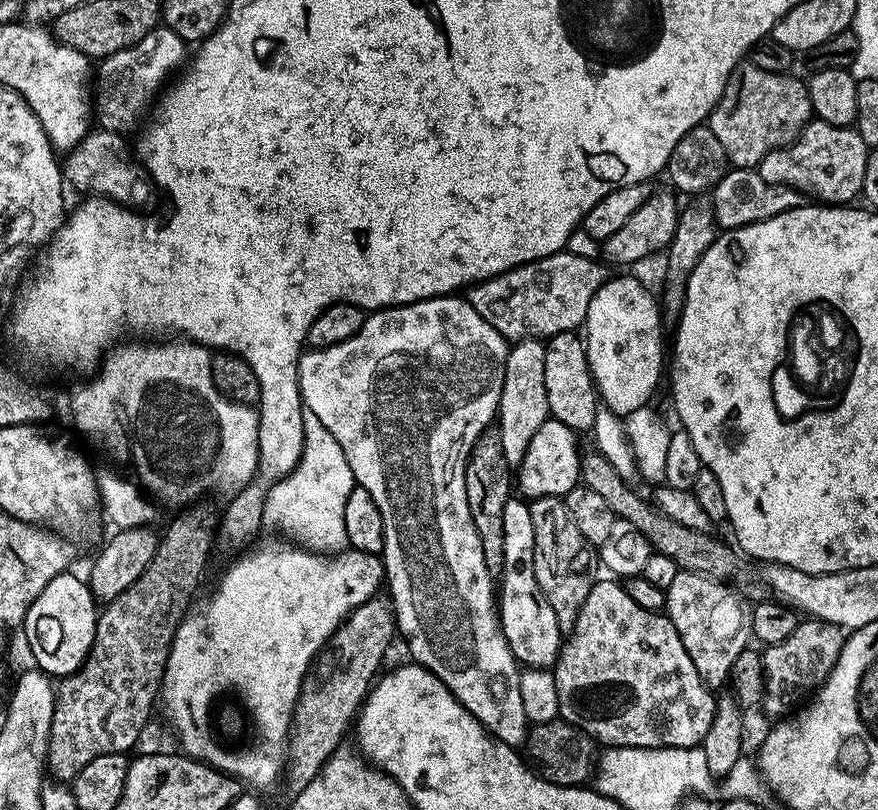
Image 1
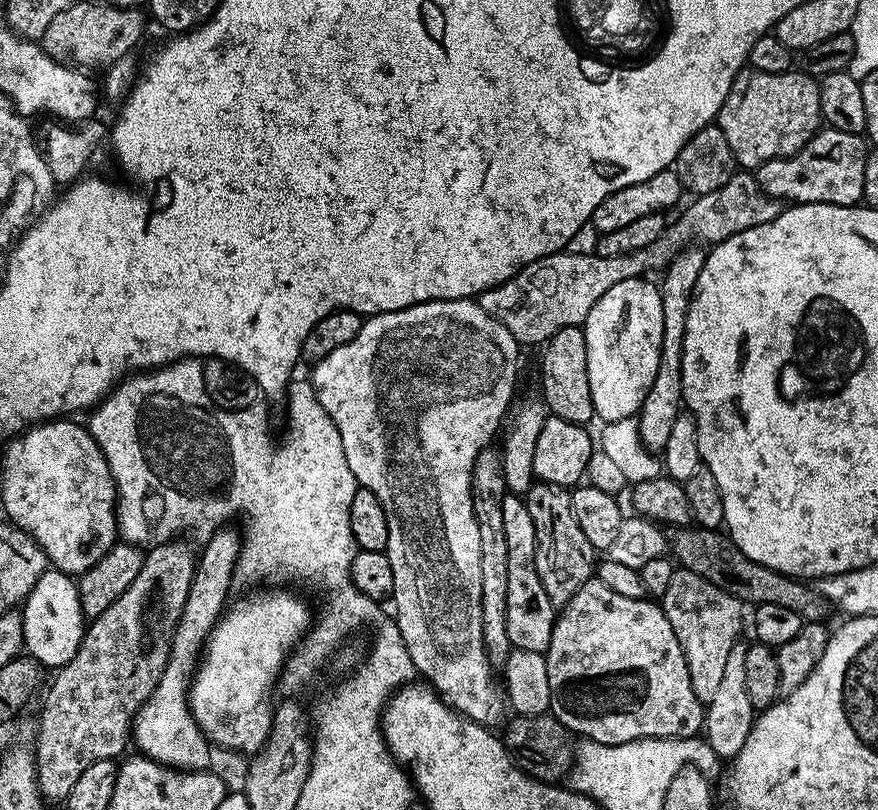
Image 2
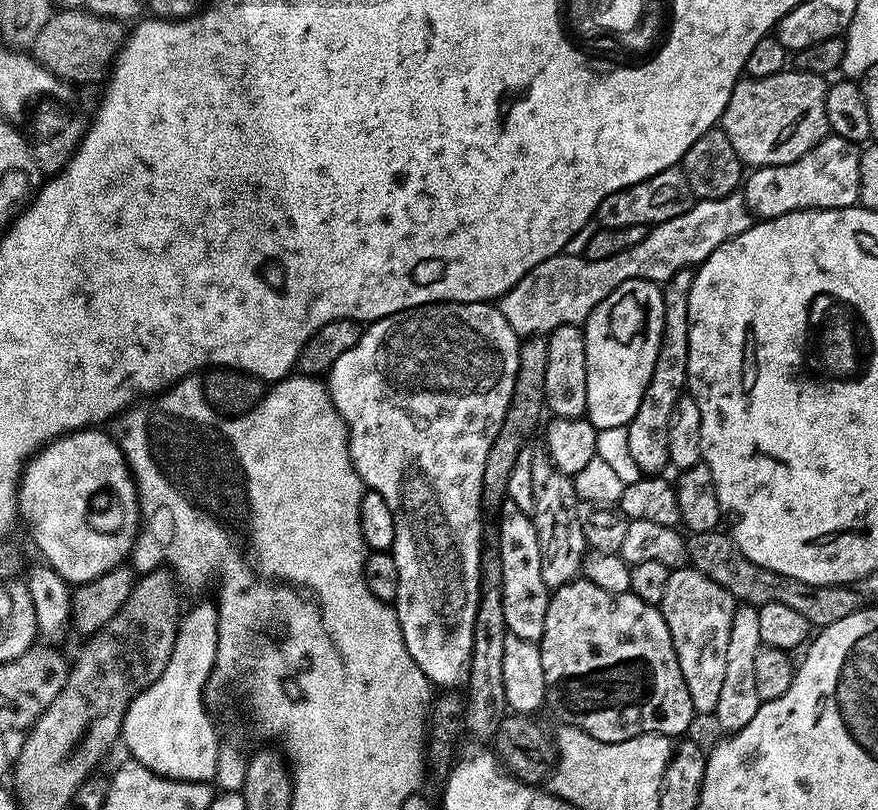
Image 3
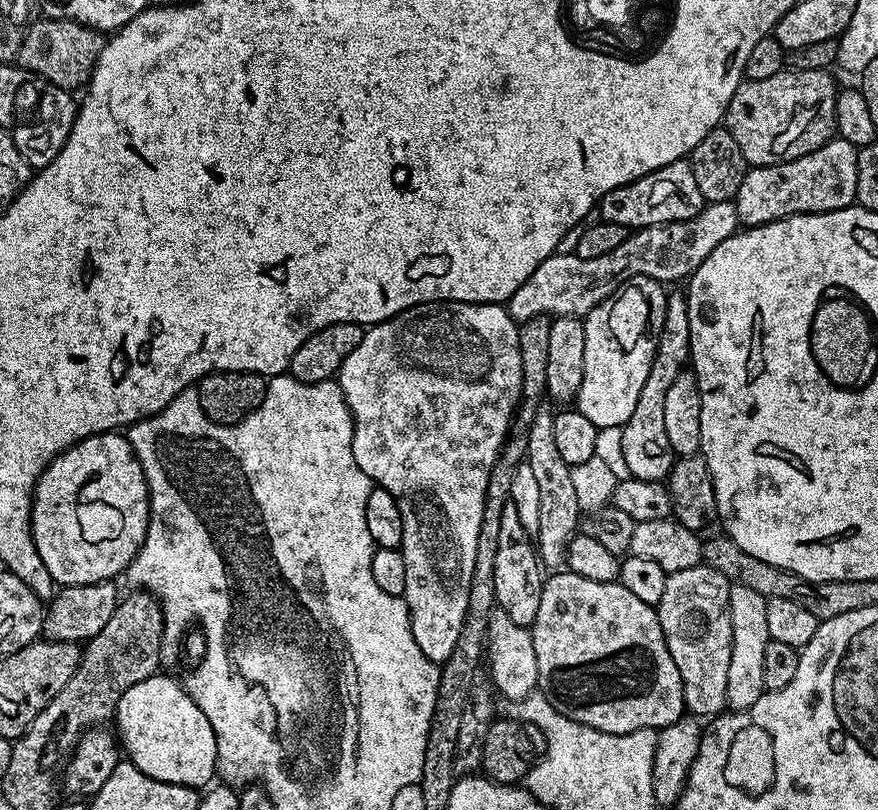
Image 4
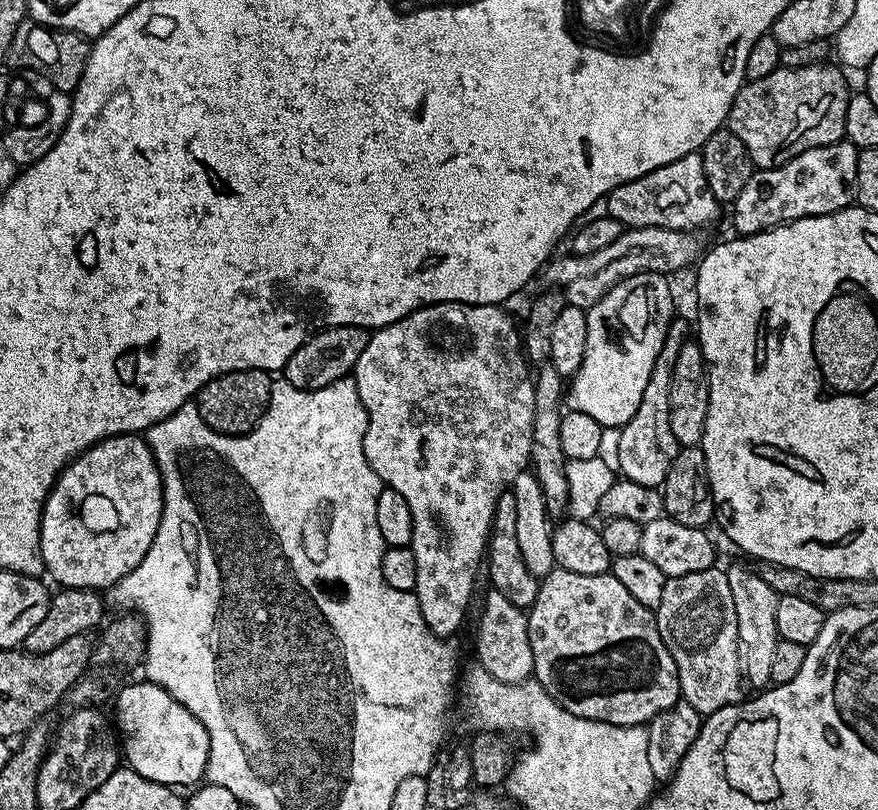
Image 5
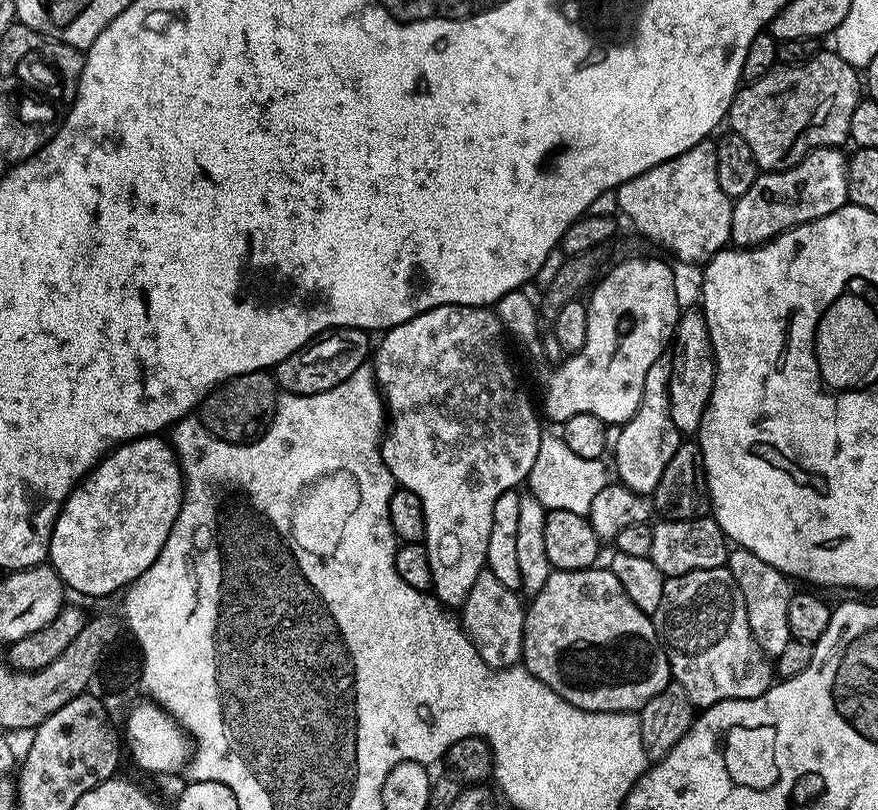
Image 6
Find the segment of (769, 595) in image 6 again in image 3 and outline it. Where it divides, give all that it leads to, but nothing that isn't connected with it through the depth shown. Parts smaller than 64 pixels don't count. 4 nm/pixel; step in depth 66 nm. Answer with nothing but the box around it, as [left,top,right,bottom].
[714,603,762,733]

